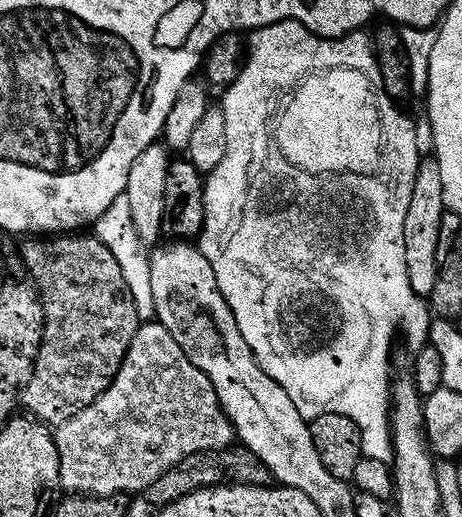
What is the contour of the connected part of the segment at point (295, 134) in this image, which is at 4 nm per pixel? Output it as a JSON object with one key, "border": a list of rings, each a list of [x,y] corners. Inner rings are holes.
{"border":[[[294,18],[273,22],[249,35],[250,55],[239,73],[236,64],[242,48],[241,33],[222,33],[213,42],[206,51],[202,64],[204,70],[206,66],[204,80],[209,87],[231,83],[220,101],[226,125],[226,152],[220,164],[204,178],[204,224],[196,245],[202,251],[204,260],[212,264],[212,272],[216,272],[216,284],[224,300],[228,300],[232,316],[236,316],[236,328],[240,328],[240,336],[244,336],[248,348],[252,348],[260,368],[264,368],[264,372],[268,372],[268,376],[272,376],[272,380],[276,380],[276,384],[280,384],[280,388],[284,388],[284,392],[292,396],[296,412],[300,412],[300,416],[308,420],[328,412],[340,412],[340,416],[348,416],[358,426],[363,455],[376,460],[387,460],[392,454],[390,345],[394,342],[397,330],[406,337],[411,351],[427,345],[432,313],[427,299],[414,293],[408,280],[408,264],[404,264],[404,216],[408,216],[408,200],[412,200],[412,180],[416,180],[416,168],[420,161],[420,134],[417,129],[413,132],[408,132],[408,128],[404,128],[404,132],[382,132],[382,128],[378,128],[380,112],[374,114],[374,106],[380,108],[377,97],[382,90],[382,77],[371,39],[365,34],[363,31],[351,31],[341,38],[322,38]]]}

